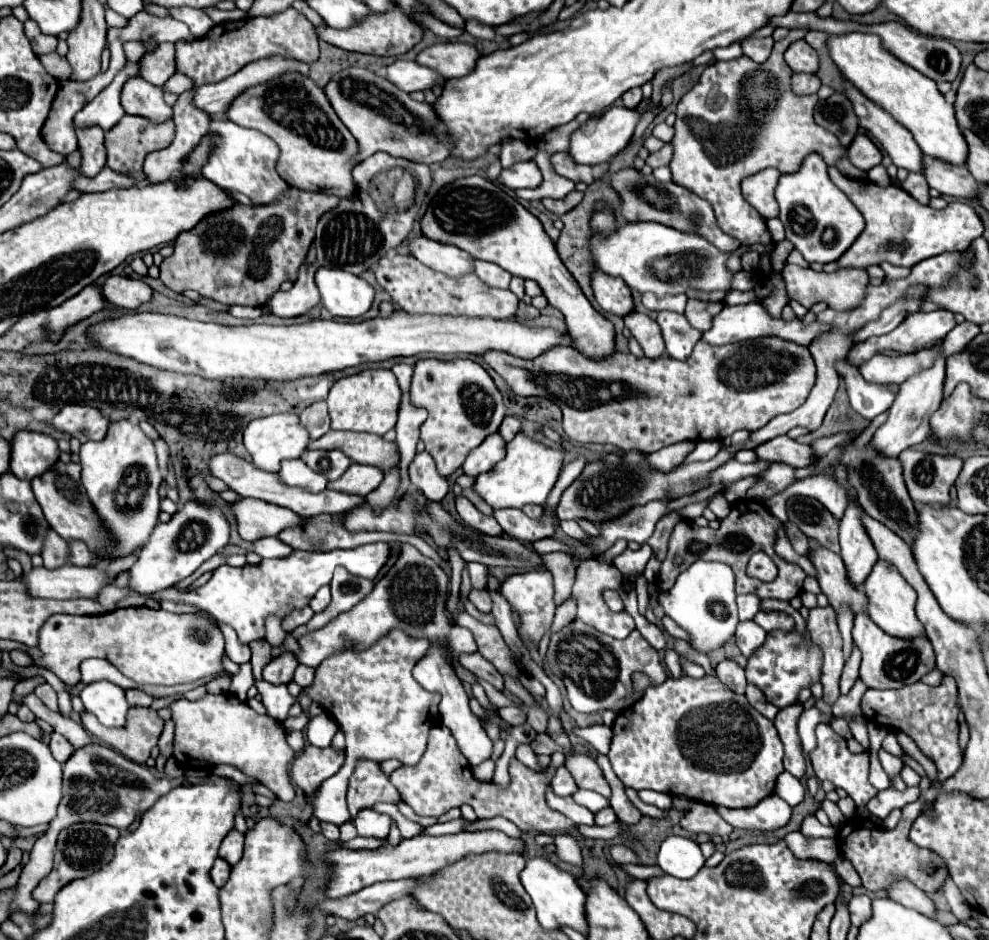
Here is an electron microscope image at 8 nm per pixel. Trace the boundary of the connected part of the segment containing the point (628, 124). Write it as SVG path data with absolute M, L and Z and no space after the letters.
M648 99L646 111L638 111L638 109L626 109L626 107L610 107L602 117L590 117L574 135L570 141L570 149L568 153L572 155L572 159L576 163L584 163L584 165L596 165L596 163L606 163L610 161L612 155L616 155L620 149L624 149L640 121L640 117L644 113L654 113L658 111L660 105L654 103L652 99Z

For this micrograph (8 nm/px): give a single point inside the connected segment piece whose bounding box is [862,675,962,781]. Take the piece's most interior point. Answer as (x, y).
(933, 711)

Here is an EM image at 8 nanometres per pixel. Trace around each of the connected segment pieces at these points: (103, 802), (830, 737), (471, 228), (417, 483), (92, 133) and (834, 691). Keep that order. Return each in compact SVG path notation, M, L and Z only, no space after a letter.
M90 743L80 749L76 749L70 759L62 765L64 769L64 783L62 783L62 801L58 805L58 815L56 819L48 825L48 831L40 835L32 847L30 859L26 867L22 869L20 881L18 881L18 893L10 905L12 911L24 911L24 913L34 913L38 905L34 899L30 899L30 891L38 885L38 879L46 877L52 871L54 863L54 851L56 851L56 839L58 833L74 823L104 823L112 825L120 831L128 829L130 823L136 819L136 815L144 813L152 803L160 797L166 795L170 789L182 785L188 775L182 775L178 779L166 779L166 777L154 777L146 765L134 763L126 759L124 755L116 753L114 749L100 745L100 743Z
M820 723L816 727L816 739L818 739L818 745L810 755L816 777L820 781L830 779L836 787L842 787L854 799L854 803L858 807L864 807L878 793L878 789L868 781L868 757L866 757L866 753L860 753L860 755L850 753L846 747L846 739L832 733L830 725L826 725L826 723Z
M484 177L456 179L438 191L420 225L428 239L454 245L470 253L474 259L496 263L522 279L534 279L542 287L548 303L566 317L572 347L584 357L598 361L616 353L614 323L602 317L584 297L576 279L566 271L562 259L558 259L556 247L546 235L542 223L500 185L494 185Z
M422 451L422 453L416 453L414 461L410 463L408 467L408 473L410 473L410 481L416 489L420 489L428 499L432 501L442 501L444 495L448 493L448 483L446 483L446 477L438 475L436 471L436 463L434 459Z
M84 127L76 131L78 147L82 151L80 171L86 177L98 175L98 171L106 165L106 149L104 149L104 131L100 127Z
M828 607L810 609L810 617L806 621L806 629L810 631L814 643L818 643L824 651L822 665L822 687L824 687L824 703L834 705L840 697L840 675L844 667L842 659L842 637L836 623L836 611Z

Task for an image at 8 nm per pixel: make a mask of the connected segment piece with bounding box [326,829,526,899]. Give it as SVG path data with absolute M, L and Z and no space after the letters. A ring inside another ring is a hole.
M482 829L482 831L462 831L456 835L416 835L412 839L402 839L396 847L384 845L378 849L338 849L326 855L326 859L334 865L334 875L332 881L326 889L326 895L336 899L336 897L346 897L352 895L368 885L380 883L380 881L390 881L390 879L404 879L404 877L418 877L418 875L430 875L436 871L442 871L446 865L452 865L454 861L466 857L466 855L478 855L478 853L524 853L526 845L522 839L508 837L502 831L494 829Z

